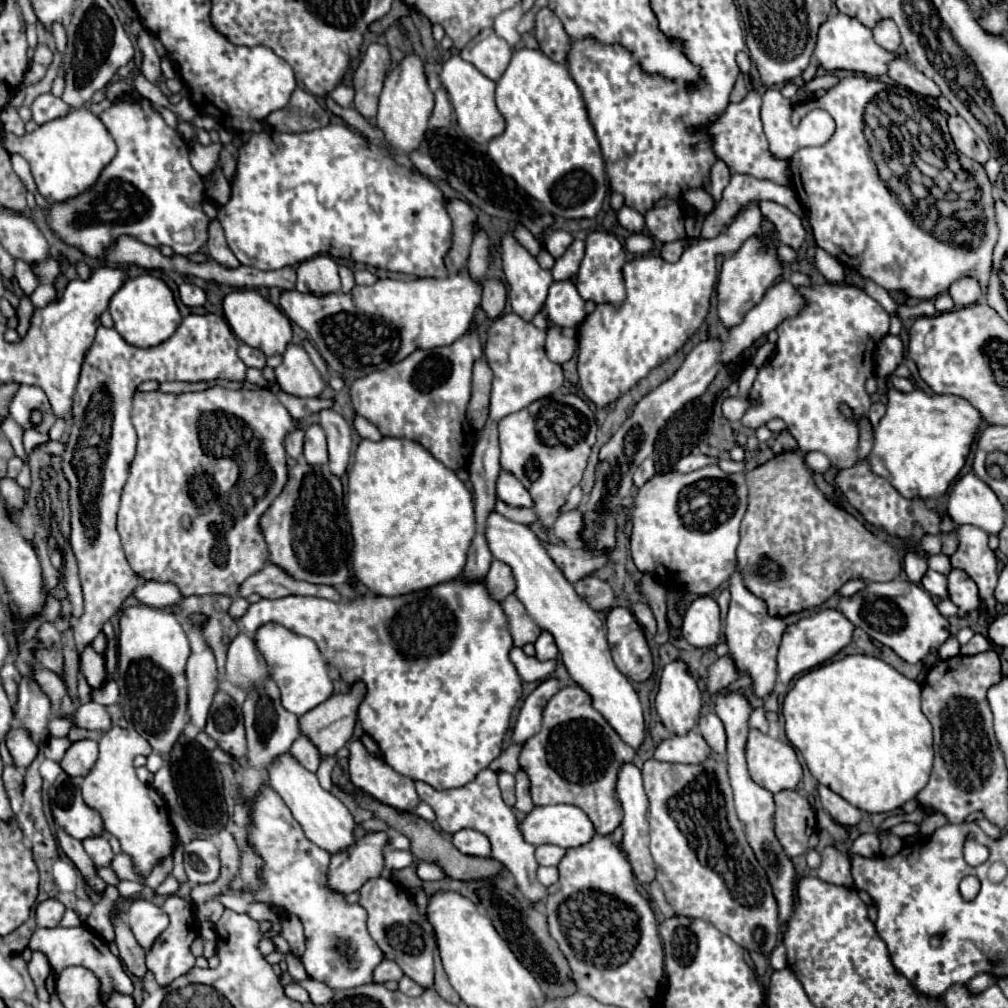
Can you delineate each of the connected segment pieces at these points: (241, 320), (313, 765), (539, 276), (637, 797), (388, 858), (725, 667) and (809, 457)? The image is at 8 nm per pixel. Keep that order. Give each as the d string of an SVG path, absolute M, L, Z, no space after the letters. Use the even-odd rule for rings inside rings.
M233 290L233 292L229 292L223 300L223 312L225 312L225 318L231 326L231 330L235 332L235 336L241 342L249 344L251 348L261 350L267 358L275 356L275 354L283 354L285 346L291 342L289 318L277 306L273 306L269 300L259 296L255 290Z
M299 736L293 742L291 756L309 772L317 772L317 768L321 764L321 760L317 756L317 748L313 748L313 744L309 744L309 740L305 740L305 736Z
M505 234L501 238L501 260L503 260L503 270L505 270L505 278L507 278L507 284L509 284L509 300L511 300L511 306L513 306L513 312L519 314L523 320L531 322L531 318L541 312L545 300L547 300L547 290L553 282L551 278L551 272L549 270L543 270L537 260L525 250L521 248L513 236Z
M625 762L619 770L619 778L617 778L617 794L619 794L619 802L625 810L621 828L623 828L623 852L627 854L627 860L633 868L633 874L637 876L639 882L649 884L655 878L655 864L653 858L649 854L649 824L647 824L647 812L649 812L649 804L647 804L647 796L643 792L643 778L641 778L641 770L633 764L633 762Z
M391 848L385 850L385 864L393 870L393 868L405 868L413 862L411 852L393 852Z
M729 656L719 658L715 664L709 666L707 670L707 678L705 678L705 692L709 696L719 694L723 688L727 688L731 682L737 680L737 670L733 668L733 660L729 660Z
M807 452L803 458L805 458L807 466L809 466L811 470L815 470L815 472L827 472L829 466L831 466L829 460L827 460L827 456L821 454L821 452Z

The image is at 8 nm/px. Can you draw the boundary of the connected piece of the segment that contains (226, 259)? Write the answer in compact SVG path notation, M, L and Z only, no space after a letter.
M213 218L209 222L209 240L207 240L207 250L209 250L209 256L223 264L223 266L239 266L239 260L235 258L235 254L229 250L227 242L225 242L225 234L223 234L223 226L219 224L217 218Z

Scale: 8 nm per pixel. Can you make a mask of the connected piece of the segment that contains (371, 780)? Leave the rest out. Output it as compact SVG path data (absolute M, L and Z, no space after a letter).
M359 738L349 742L349 774L355 786L397 810L413 810L419 804L413 780L371 756Z

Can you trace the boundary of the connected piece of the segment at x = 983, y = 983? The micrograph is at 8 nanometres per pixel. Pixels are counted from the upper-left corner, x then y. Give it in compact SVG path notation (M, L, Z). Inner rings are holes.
M985 972L985 974L973 976L973 978L969 980L969 988L973 988L973 992L981 992L981 988L987 988L989 984L995 984L995 982L997 982L997 978Z

